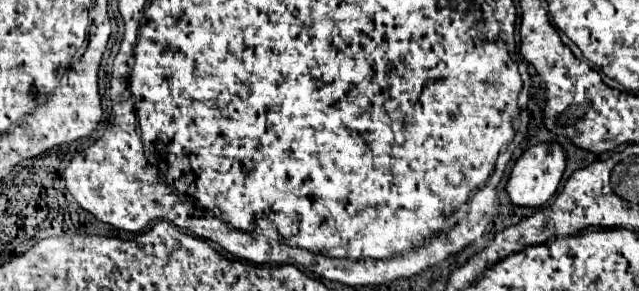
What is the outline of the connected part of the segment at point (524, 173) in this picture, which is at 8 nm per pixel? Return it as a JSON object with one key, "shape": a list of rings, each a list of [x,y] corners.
{"shape":[[[540,143],[530,147],[514,163],[510,179],[504,187],[510,203],[516,207],[542,207],[556,193],[564,169],[566,169],[566,157],[564,149],[558,143]]]}

